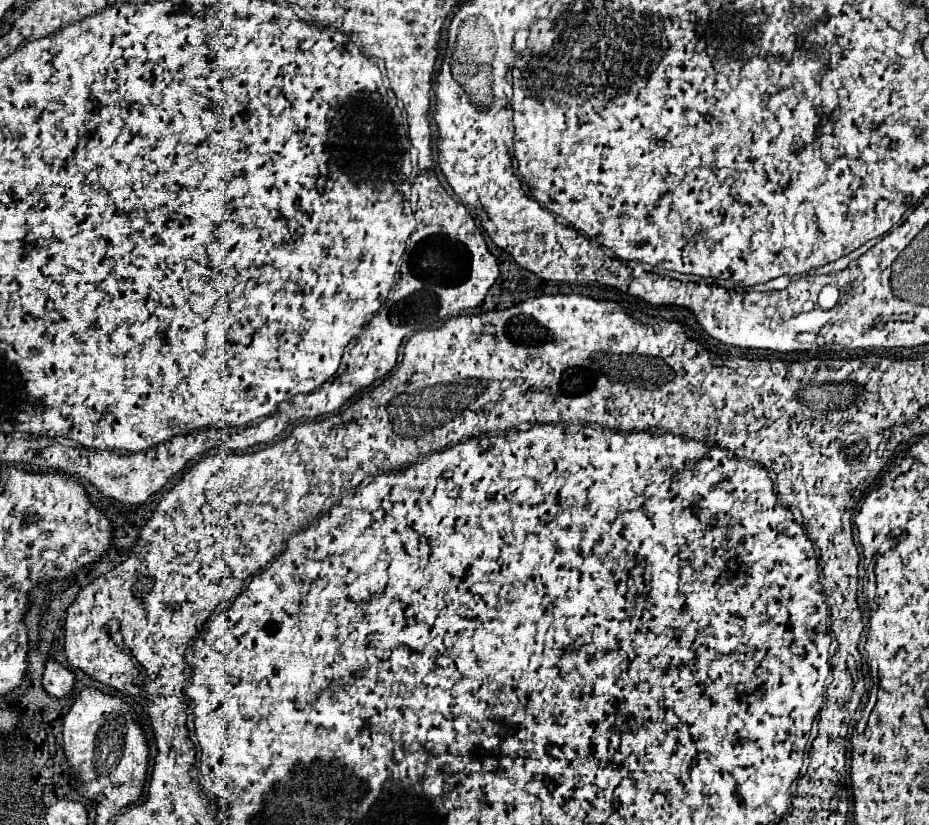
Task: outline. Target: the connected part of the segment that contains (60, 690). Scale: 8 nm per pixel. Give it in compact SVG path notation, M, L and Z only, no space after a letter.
M48 657L44 663L44 675L42 675L42 685L52 697L66 697L72 691L74 685L74 673L58 663L56 659Z

